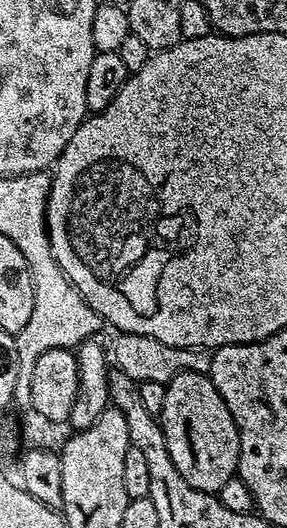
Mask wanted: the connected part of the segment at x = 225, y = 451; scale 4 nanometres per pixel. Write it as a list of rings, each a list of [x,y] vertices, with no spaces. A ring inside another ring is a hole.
[[[184,370],[181,374],[176,374],[165,387],[165,403],[161,409],[159,415],[159,421],[161,424],[161,430],[165,433],[165,439],[167,440],[167,450],[171,452],[171,458],[177,468],[179,468],[179,474],[187,480],[187,484],[191,484],[196,490],[204,490],[206,492],[219,492],[224,488],[224,485],[237,474],[237,462],[241,459],[241,434],[237,431],[237,424],[233,419],[231,412],[223,396],[219,394],[212,378],[208,373],[200,370]]]

